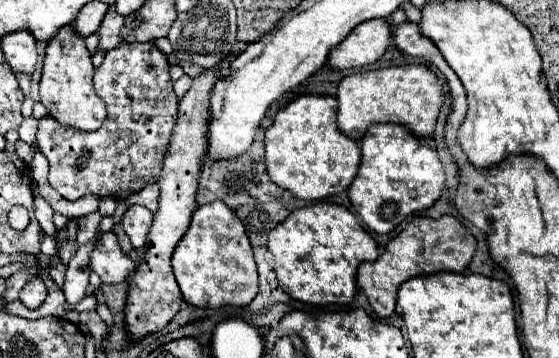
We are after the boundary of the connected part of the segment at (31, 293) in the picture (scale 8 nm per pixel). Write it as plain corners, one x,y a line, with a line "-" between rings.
33,276
21,290
19,294
19,300
29,308
29,310
35,310
39,308
47,298
47,288
43,284
43,280
39,276

